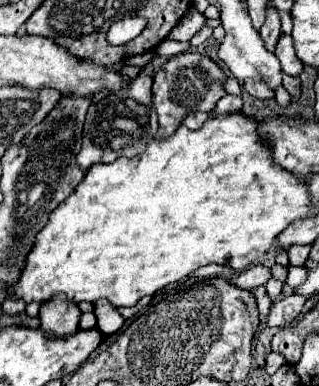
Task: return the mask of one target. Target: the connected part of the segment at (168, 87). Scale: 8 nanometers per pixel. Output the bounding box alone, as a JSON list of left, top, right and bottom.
[154,53,226,137]

